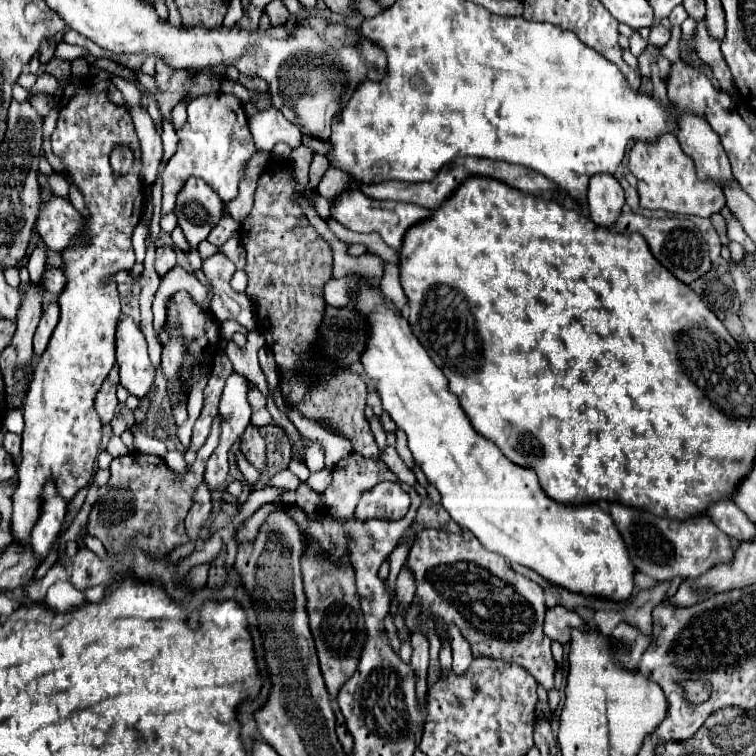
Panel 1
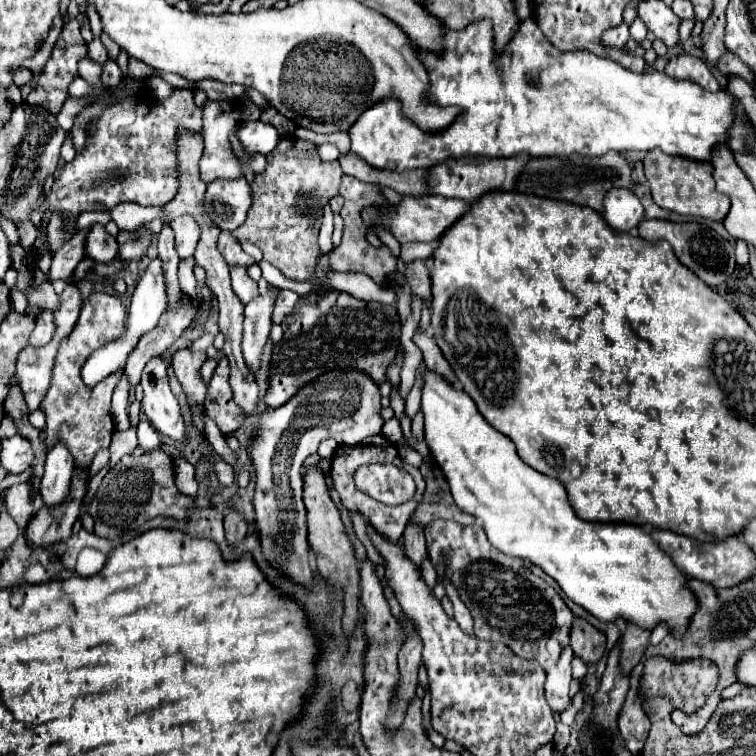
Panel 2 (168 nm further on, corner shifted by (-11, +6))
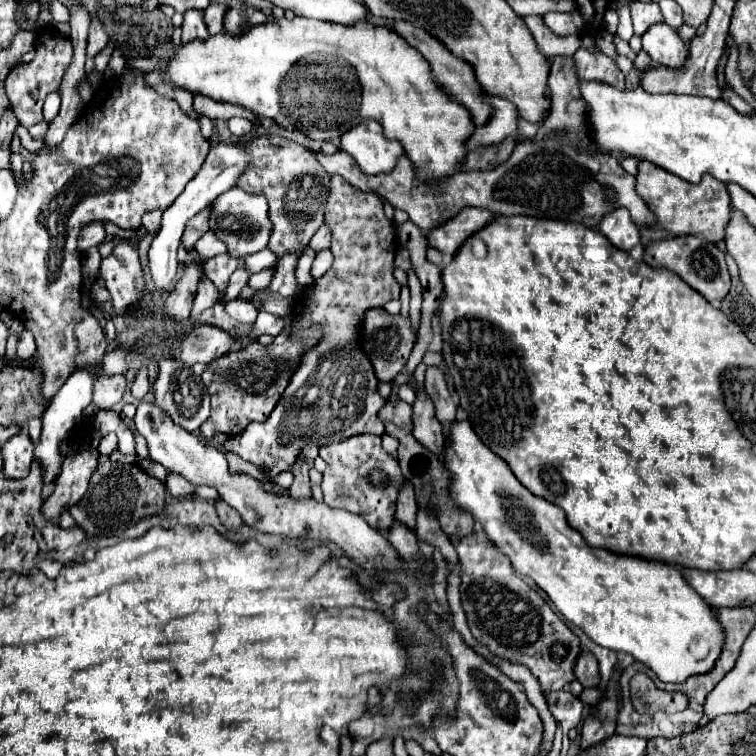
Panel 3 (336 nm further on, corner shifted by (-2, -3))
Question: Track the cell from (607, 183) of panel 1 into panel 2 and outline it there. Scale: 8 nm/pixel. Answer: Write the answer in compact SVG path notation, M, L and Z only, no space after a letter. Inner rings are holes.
M610 189L604 197L604 219L620 231L632 231L644 217L644 207L632 189Z

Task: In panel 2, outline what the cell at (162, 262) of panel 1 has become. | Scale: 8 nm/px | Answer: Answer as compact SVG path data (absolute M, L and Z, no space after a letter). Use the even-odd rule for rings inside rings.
M178 217L170 223L170 227L176 235L176 251L178 251L180 259L192 257L194 249L196 249L196 243L198 243L198 237L200 237L200 229L198 229L196 221Z

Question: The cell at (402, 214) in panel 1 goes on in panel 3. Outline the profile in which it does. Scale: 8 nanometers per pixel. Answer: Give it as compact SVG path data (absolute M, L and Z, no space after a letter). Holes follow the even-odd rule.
M463 208L451 222L431 230L429 246L441 250L443 255L442 267L446 268L457 254L457 250L463 246L463 242L491 224L495 220L495 212L485 208Z

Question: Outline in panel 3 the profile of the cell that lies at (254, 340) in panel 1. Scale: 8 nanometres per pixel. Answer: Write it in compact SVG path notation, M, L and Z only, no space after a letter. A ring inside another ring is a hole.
M151 210L151 212L145 212L145 214L143 214L141 226L147 228L147 232L157 234L157 232L159 232L159 222L161 222L161 214L163 214L163 210Z

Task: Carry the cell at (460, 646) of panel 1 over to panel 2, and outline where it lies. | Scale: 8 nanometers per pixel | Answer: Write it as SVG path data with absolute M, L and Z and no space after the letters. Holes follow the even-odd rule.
M444 583L444 587L446 587L446 595L450 597L450 601L452 601L452 605L454 605L454 619L456 619L456 623L460 625L460 629L462 629L466 635L474 635L472 617L470 617L470 613L468 613L468 607L456 597L456 589L452 589L452 585Z

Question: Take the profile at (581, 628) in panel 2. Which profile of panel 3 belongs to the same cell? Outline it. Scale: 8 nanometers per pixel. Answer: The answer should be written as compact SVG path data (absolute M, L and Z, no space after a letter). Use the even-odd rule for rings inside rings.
M583 652L579 656L579 660L575 664L575 676L583 684L583 688L595 688L595 686L599 686L601 676L599 676L599 666L597 666L597 660L595 660L593 654L589 656L589 654Z

